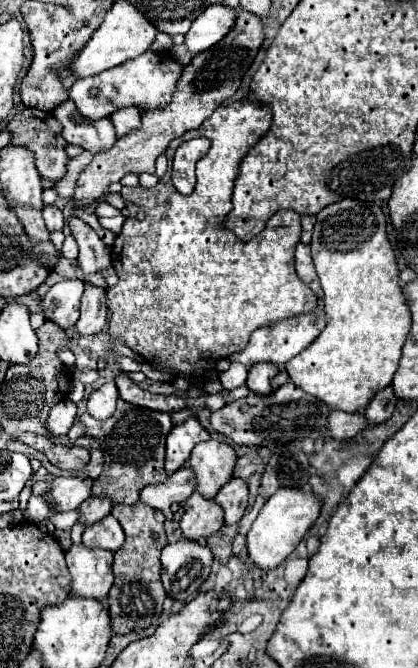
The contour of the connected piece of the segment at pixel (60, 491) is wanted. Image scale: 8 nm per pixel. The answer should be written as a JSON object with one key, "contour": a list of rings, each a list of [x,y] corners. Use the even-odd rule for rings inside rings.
{"contour":[[[59,476],[49,484],[51,484],[51,490],[47,494],[53,496],[57,506],[65,512],[65,510],[77,510],[77,506],[91,496],[93,480],[79,478],[79,476],[69,476],[69,478]]]}

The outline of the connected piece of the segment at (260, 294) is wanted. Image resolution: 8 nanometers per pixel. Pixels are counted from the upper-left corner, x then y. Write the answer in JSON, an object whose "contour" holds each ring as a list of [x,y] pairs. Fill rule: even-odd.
{"contour":[[[243,98],[243,100],[239,100],[239,102],[229,102],[229,104],[225,104],[225,106],[219,106],[197,130],[189,132],[191,138],[205,136],[205,138],[211,140],[211,148],[209,148],[207,156],[197,162],[197,186],[195,186],[193,194],[181,196],[181,194],[175,190],[175,186],[173,186],[173,182],[171,182],[171,170],[167,170],[167,174],[159,180],[159,184],[157,184],[155,188],[145,190],[145,188],[129,188],[129,186],[125,186],[123,192],[121,192],[121,196],[123,196],[123,200],[125,200],[125,206],[131,210],[133,216],[129,216],[129,218],[125,220],[123,230],[117,234],[115,244],[113,244],[113,250],[111,250],[113,268],[115,268],[115,272],[117,272],[119,282],[117,282],[117,286],[107,288],[107,298],[109,298],[107,302],[109,302],[109,310],[111,310],[107,334],[109,334],[109,338],[119,338],[119,340],[123,340],[125,346],[129,346],[133,352],[141,354],[141,356],[143,356],[151,366],[155,366],[155,368],[173,368],[175,374],[181,374],[181,376],[189,374],[191,378],[205,376],[205,370],[203,370],[203,354],[205,354],[205,352],[211,352],[213,362],[217,362],[217,360],[221,360],[221,358],[227,358],[227,356],[231,356],[231,354],[235,354],[235,352],[241,352],[241,350],[247,346],[251,332],[257,330],[259,326],[265,326],[265,324],[269,324],[269,322],[283,320],[283,318],[287,318],[287,316],[297,316],[297,314],[311,312],[311,310],[317,306],[317,296],[313,294],[313,290],[311,290],[309,286],[305,286],[305,284],[299,280],[299,276],[297,276],[297,272],[295,272],[295,246],[297,246],[299,240],[301,240],[301,216],[299,216],[297,212],[293,212],[293,210],[281,210],[281,212],[277,212],[277,214],[267,222],[265,230],[263,230],[257,238],[253,238],[253,240],[249,240],[249,242],[241,242],[231,230],[225,228],[225,218],[227,218],[229,210],[233,208],[231,201],[233,182],[235,182],[235,178],[239,176],[241,160],[243,160],[243,158],[247,156],[247,152],[259,142],[259,138],[263,138],[263,136],[269,132],[269,128],[271,128],[271,118],[273,118],[271,108],[265,106],[265,104],[261,104],[261,102],[255,102],[255,100],[251,100],[251,98]],[[137,212],[145,212],[145,220],[137,220],[137,218],[135,218]]]}

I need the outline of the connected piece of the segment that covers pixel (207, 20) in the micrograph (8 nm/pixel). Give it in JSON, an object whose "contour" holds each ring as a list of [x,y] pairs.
{"contour":[[[223,4],[209,6],[201,16],[195,18],[191,30],[185,34],[185,46],[193,56],[201,50],[211,48],[229,34],[229,30],[235,26],[235,18],[235,8]]]}

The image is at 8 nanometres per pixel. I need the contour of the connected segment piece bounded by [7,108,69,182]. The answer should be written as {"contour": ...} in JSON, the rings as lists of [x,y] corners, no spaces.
{"contour":[[[25,108],[23,112],[19,112],[7,124],[7,130],[13,132],[13,140],[11,140],[13,146],[25,146],[35,154],[35,164],[37,164],[37,170],[39,170],[39,174],[43,178],[57,182],[57,180],[61,180],[65,176],[65,166],[69,162],[69,156],[65,152],[67,142],[65,142],[63,134],[61,134],[61,124],[57,122],[57,118],[53,118],[51,114],[41,112],[37,108]]]}

